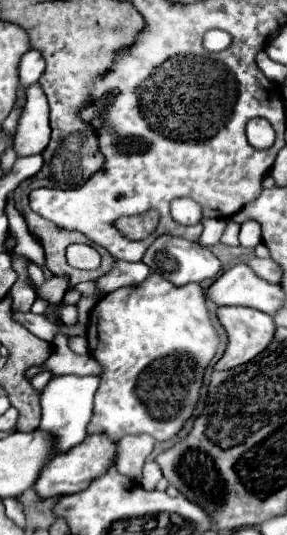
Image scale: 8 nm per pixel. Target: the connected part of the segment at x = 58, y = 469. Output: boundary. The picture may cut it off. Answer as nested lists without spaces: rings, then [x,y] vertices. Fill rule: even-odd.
[[[90,434],[82,444],[74,446],[68,452],[60,452],[56,454],[56,458],[52,458],[46,468],[42,470],[40,478],[34,484],[34,490],[42,496],[42,498],[50,498],[50,496],[64,496],[64,494],[74,494],[80,492],[84,488],[90,486],[90,482],[102,474],[108,472],[108,468],[114,464],[118,454],[118,446],[106,436],[106,434]]]

